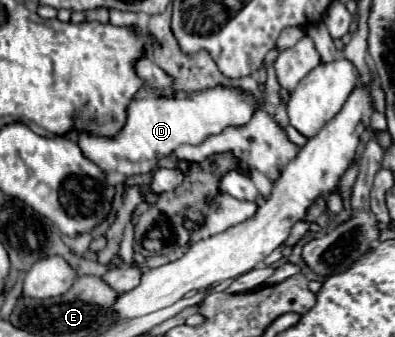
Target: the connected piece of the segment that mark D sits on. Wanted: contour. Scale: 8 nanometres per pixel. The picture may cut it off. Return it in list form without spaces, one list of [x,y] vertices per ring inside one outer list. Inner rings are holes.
[[[217,84],[213,88],[203,88],[189,94],[177,96],[145,96],[131,102],[127,110],[127,124],[113,140],[93,138],[79,134],[77,142],[83,154],[101,166],[105,172],[121,172],[125,176],[149,174],[155,170],[157,162],[181,144],[203,144],[209,136],[221,134],[229,126],[245,126],[257,110],[265,110],[265,102],[253,98],[249,92]]]

